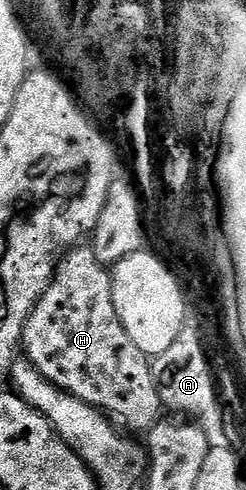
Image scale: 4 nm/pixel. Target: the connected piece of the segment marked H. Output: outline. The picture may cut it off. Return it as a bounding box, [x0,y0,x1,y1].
[23,246,162,433]

